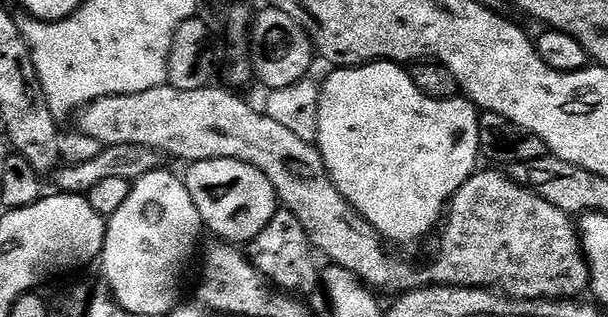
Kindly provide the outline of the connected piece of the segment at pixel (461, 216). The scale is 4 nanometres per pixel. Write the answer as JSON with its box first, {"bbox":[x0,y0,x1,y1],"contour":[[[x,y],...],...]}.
{"bbox":[77,83,591,299],"contour":[[[164,83],[133,95],[102,97],[78,110],[77,129],[85,135],[93,135],[93,139],[97,139],[105,147],[136,145],[149,147],[163,155],[168,153],[179,161],[187,161],[186,163],[209,159],[237,159],[241,163],[257,167],[257,171],[261,171],[261,175],[265,175],[265,179],[273,183],[278,204],[297,215],[301,227],[305,227],[305,235],[309,235],[312,249],[322,256],[324,253],[330,264],[345,267],[345,271],[353,271],[353,275],[357,275],[364,285],[375,291],[384,289],[390,295],[398,295],[420,289],[423,285],[464,285],[498,289],[516,299],[579,299],[588,292],[591,284],[590,267],[587,265],[579,230],[572,214],[561,211],[561,207],[553,207],[553,203],[545,203],[541,195],[524,185],[518,185],[506,172],[472,173],[471,178],[447,203],[445,216],[437,229],[439,242],[435,245],[435,258],[424,269],[418,269],[405,258],[390,253],[395,251],[389,248],[383,236],[347,202],[341,191],[337,191],[319,153],[318,144],[301,139],[284,124],[271,119],[266,112],[255,110],[249,102],[238,97],[238,92],[227,87],[215,88],[177,91],[172,85]]]}

